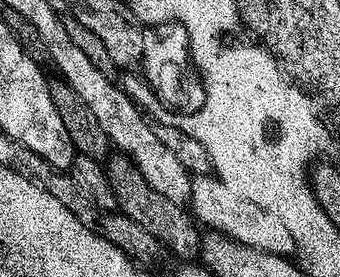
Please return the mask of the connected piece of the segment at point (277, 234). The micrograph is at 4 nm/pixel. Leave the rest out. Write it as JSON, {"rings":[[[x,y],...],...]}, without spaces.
{"rings":[[[215,174],[198,175],[191,180],[190,211],[197,224],[203,225],[205,228],[208,226],[208,229],[227,236],[235,243],[265,251],[267,255],[288,257],[297,250],[290,229],[286,229],[286,225],[280,220],[279,215],[263,211],[257,203],[246,197],[238,197],[238,193],[234,193],[234,189],[230,189],[230,185],[217,179]]]}

